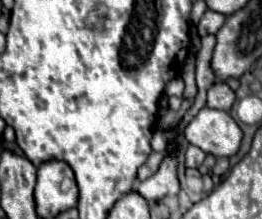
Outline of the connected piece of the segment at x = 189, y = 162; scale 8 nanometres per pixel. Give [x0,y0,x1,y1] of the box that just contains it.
[186,145,206,167]

